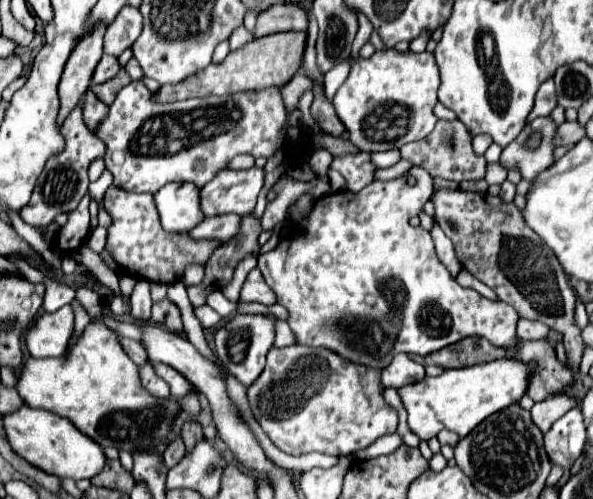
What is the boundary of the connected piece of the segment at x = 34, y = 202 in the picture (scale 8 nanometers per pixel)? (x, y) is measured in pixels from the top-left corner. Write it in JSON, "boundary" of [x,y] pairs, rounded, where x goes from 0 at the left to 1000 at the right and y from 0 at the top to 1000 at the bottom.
{"boundary":[[[130,210],[116,234],[106,242],[103,251],[103,267],[113,283],[110,291],[110,303],[86,315],[59,371],[59,383],[52,391],[52,403],[49,411],[42,411],[32,431],[42,447],[49,447],[52,455],[79,455],[83,447],[89,447],[93,431],[99,427],[116,427],[123,423],[133,403],[140,399],[140,391],[147,387],[147,371],[150,371],[150,355],[147,355],[147,343],[150,343],[150,331],[167,319],[167,315],[177,315],[177,291],[174,283],[167,283],[167,275],[160,275],[157,263],[147,259],[143,242],[140,242],[140,210]]]}

